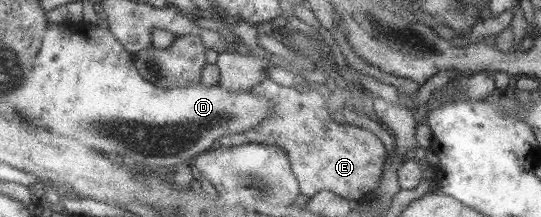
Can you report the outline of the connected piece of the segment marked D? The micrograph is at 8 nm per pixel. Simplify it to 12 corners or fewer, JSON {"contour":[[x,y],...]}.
{"contour":[[49,22],[17,108],[173,170],[265,97],[162,89],[109,29]]}

